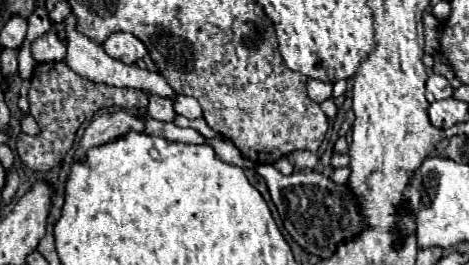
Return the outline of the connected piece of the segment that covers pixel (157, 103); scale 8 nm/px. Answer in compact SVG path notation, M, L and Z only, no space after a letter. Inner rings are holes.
M151 95L149 97L149 117L163 121L163 123L173 123L177 113L173 111L173 99L161 99L159 95Z

